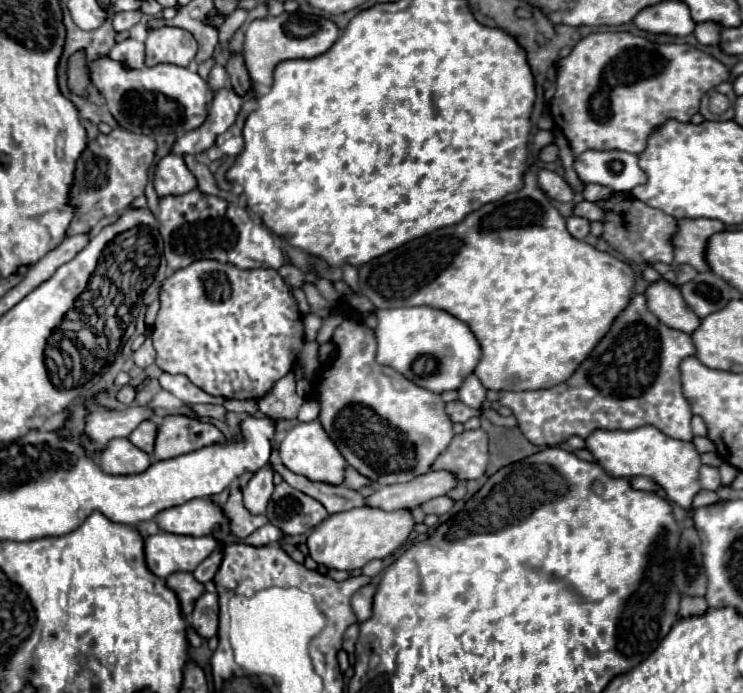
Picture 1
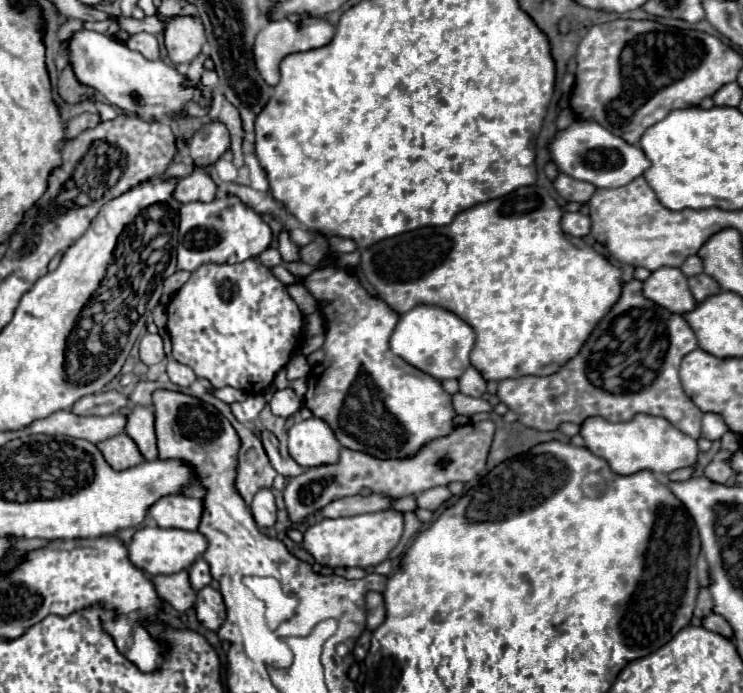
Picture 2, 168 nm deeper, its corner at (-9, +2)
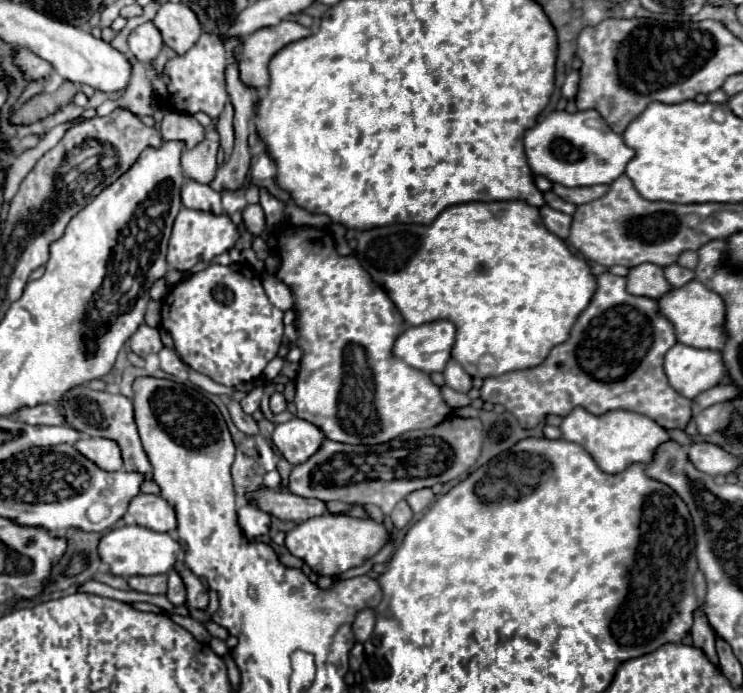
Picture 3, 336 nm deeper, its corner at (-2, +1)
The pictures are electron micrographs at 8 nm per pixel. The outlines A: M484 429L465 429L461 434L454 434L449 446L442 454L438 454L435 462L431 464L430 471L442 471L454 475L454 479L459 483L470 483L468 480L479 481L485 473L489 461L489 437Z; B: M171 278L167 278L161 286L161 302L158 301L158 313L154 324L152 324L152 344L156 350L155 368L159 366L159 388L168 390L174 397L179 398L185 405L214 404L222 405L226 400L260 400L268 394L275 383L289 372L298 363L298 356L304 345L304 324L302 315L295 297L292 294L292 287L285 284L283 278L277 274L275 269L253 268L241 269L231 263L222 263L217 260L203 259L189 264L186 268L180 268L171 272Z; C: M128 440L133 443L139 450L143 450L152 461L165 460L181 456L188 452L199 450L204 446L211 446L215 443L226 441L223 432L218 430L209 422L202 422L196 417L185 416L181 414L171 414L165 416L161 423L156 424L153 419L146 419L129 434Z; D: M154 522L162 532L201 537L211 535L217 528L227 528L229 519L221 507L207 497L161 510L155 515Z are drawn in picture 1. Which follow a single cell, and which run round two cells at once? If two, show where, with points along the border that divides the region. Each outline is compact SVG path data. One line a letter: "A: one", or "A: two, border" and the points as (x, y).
A: one
B: two, border (159, 372), (183, 373), (205, 391), (213, 395), (221, 395), (225, 398)
C: two, border (158, 425), (154, 441), (152, 456)
D: one

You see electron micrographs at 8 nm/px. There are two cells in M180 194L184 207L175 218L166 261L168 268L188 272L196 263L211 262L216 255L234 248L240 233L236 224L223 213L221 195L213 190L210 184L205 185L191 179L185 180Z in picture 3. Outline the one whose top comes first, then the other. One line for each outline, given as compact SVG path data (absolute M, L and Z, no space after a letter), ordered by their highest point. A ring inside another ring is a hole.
M191 179L185 180L180 194L181 201L186 208L207 213L224 214L221 195L213 190L210 184L205 185Z
M185 206L179 211L172 228L166 261L168 268L179 272L190 271L200 261L211 262L216 255L234 248L240 236L236 224L226 214L207 213Z

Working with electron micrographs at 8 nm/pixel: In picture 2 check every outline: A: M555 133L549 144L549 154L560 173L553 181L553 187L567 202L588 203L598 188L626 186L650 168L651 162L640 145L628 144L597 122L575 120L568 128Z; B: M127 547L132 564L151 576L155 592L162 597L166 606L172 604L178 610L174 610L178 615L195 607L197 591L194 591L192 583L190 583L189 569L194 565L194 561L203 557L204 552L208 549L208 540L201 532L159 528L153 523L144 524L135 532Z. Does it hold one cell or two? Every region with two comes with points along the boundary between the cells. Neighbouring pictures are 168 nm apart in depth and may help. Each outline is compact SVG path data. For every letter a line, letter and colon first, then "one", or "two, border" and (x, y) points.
A: two, border (560, 171), (576, 179), (589, 181), (597, 188)
B: two, border (188, 571), (182, 569), (174, 573), (158, 574), (151, 577)

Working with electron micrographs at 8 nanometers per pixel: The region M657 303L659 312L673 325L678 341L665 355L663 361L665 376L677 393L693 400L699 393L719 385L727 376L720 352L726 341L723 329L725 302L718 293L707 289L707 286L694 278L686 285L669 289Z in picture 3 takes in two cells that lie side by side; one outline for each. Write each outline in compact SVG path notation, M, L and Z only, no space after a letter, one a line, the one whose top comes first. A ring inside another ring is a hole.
M696 278L691 279L686 285L672 287L665 295L657 300L659 312L673 325L675 338L683 345L697 349L720 350L726 341L725 330L725 302L721 296Z
M679 342L667 351L663 370L671 387L690 400L727 376L720 350L697 349Z

